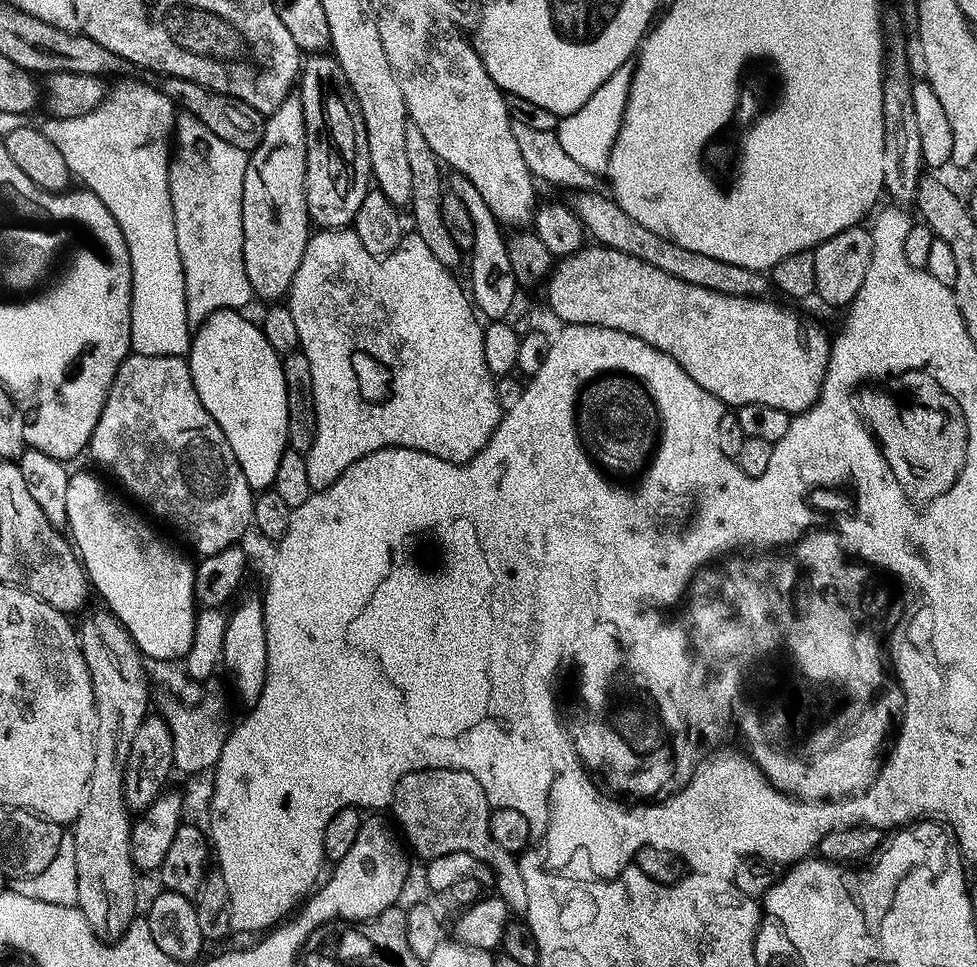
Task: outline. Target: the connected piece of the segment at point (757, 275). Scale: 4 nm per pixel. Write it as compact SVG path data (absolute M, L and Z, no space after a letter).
M580 190L575 193L574 211L580 217L583 231L592 236L597 245L622 250L622 254L630 254L634 258L642 258L642 262L650 262L658 270L666 270L666 274L674 274L674 278L682 278L682 282L690 282L690 286L702 286L706 290L714 290L718 294L731 296L751 296L760 298L769 291L770 280L764 272L755 272L746 266L734 266L734 262L722 262L718 258L709 258L707 254L697 254L694 250L686 250L686 246L678 246L658 234L654 230L646 230L630 214L623 212L612 199L597 190Z

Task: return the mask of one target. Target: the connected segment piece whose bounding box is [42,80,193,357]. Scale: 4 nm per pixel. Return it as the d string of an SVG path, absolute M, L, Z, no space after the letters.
M124 80L116 89L109 91L101 104L90 114L82 114L78 118L66 118L65 120L47 121L48 125L43 125L42 131L54 146L58 146L62 158L66 158L66 166L72 172L73 177L81 180L83 187L87 191L95 194L114 214L114 222L122 230L122 238L126 238L126 250L130 254L130 270L132 271L132 301L130 302L130 342L131 351L137 356L183 356L187 357L188 349L192 347L193 333L186 318L186 290L184 289L184 275L182 274L182 258L178 254L178 234L174 230L174 210L170 202L170 186L168 185L168 165L170 163L170 145L174 140L174 129L176 127L176 117L178 108L172 105L172 100L164 92L159 92L156 88L151 88L148 84L143 84L140 80Z

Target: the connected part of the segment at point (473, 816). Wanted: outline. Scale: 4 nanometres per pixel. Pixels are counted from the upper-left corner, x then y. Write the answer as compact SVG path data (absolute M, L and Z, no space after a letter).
M427 768L406 774L394 790L390 812L396 815L406 844L408 839L407 847L424 856L425 861L442 854L470 854L492 871L495 895L501 896L513 913L527 913L526 881L522 879L519 859L494 842L494 832L490 830L493 809L482 790L482 782L474 774L449 768Z

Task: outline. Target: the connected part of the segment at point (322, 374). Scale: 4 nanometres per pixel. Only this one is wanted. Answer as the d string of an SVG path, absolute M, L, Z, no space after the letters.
M330 228L313 231L309 235L302 262L298 266L298 274L294 274L294 282L288 288L286 306L298 329L299 351L304 353L306 362L310 362L316 411L316 437L314 446L310 446L306 453L306 474L310 478L313 492L320 492L323 488L331 486L350 465L358 462L358 458L383 448L413 448L419 452L434 454L446 462L465 464L467 460L473 460L488 444L488 439L496 433L502 409L496 397L496 380L487 368L486 357L483 354L482 320L465 285L463 288L452 276L455 276L453 269L442 266L442 262L438 262L438 258L430 254L430 246L426 246L426 242L422 242L422 238L415 234L405 234L395 252L383 258L371 256L362 246L362 242L358 242L355 230Z

